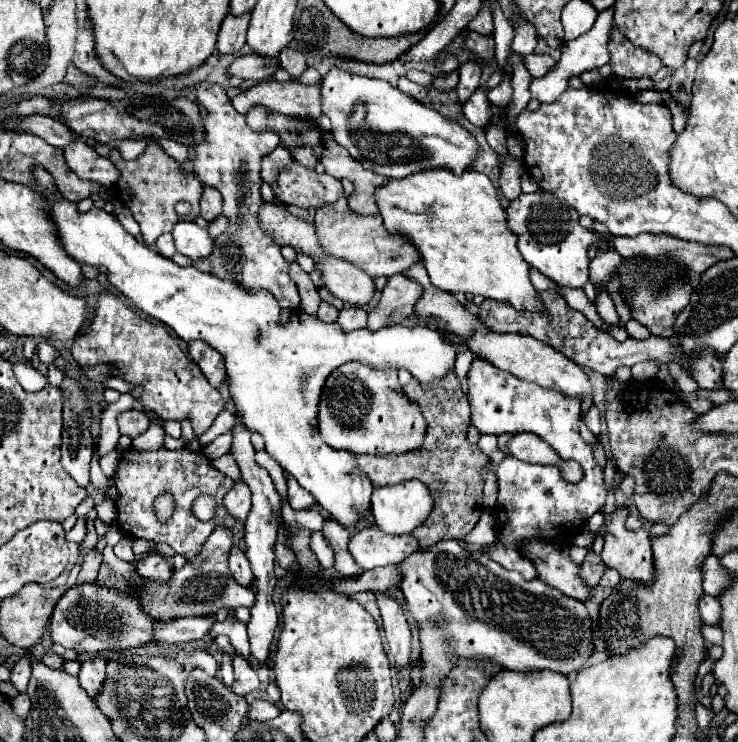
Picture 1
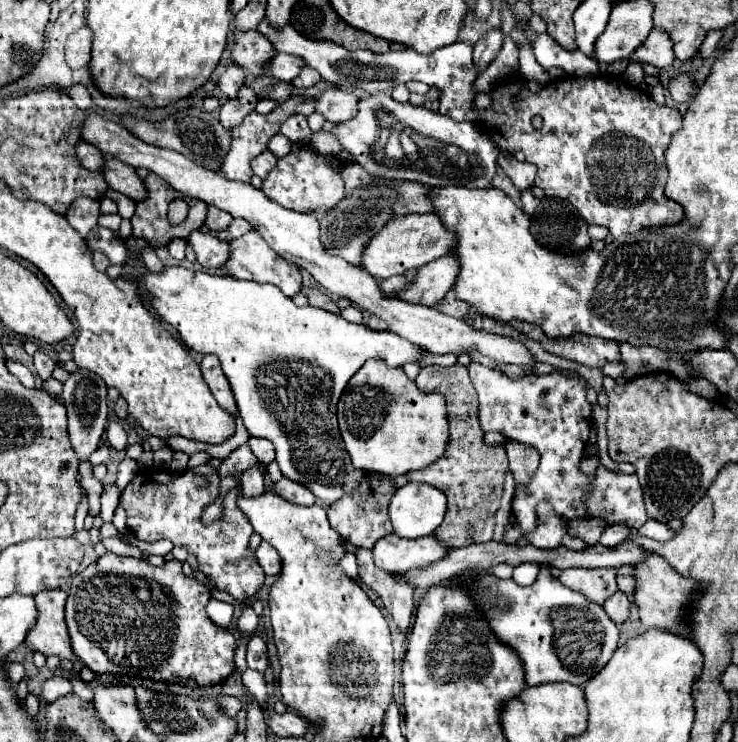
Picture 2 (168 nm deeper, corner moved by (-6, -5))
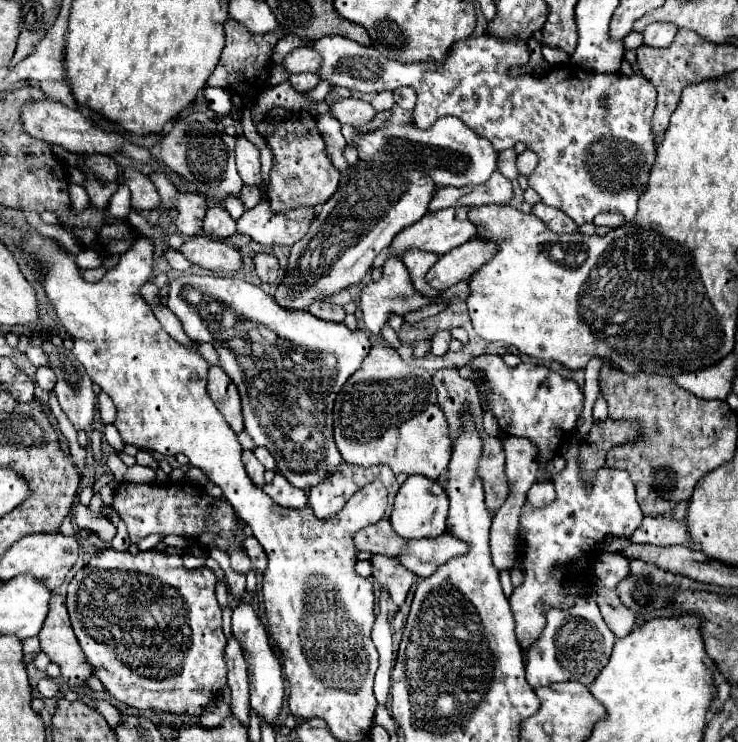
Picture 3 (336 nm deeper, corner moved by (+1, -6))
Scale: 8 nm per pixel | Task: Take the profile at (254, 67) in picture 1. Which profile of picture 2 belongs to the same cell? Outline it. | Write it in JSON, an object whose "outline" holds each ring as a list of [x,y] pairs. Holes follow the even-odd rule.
{"outline":[[[277,53],[269,63],[269,73],[273,77],[277,77],[279,81],[291,83],[297,77],[297,73],[301,71],[301,65],[305,65],[305,61],[301,61],[301,57],[295,57],[289,53]]]}

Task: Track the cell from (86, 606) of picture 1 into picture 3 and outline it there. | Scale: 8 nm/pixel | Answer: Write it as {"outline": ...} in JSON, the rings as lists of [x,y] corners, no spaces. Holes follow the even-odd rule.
{"outline":[[[104,548],[104,550],[94,552],[90,562],[94,562],[94,564],[84,566],[74,576],[74,580],[70,582],[66,606],[68,606],[68,614],[70,614],[72,628],[76,632],[76,638],[80,642],[88,662],[94,666],[94,674],[100,678],[104,688],[116,700],[124,702],[130,708],[200,716],[206,710],[206,706],[216,700],[216,696],[222,690],[222,686],[226,686],[226,658],[224,658],[226,642],[224,642],[224,632],[222,632],[222,610],[220,610],[220,606],[216,602],[216,594],[214,594],[214,584],[216,584],[214,572],[208,570],[208,568],[204,568],[204,570],[186,570],[184,564],[182,564],[182,556],[168,556],[168,554],[158,552],[158,550],[130,554],[130,552],[116,552],[112,548]]]}

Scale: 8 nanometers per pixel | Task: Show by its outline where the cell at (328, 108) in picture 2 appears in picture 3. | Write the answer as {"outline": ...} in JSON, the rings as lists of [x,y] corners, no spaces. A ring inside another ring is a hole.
{"outline":[[[346,98],[336,102],[330,108],[330,112],[336,116],[340,124],[350,124],[350,126],[364,126],[376,116],[376,110],[368,102],[356,98]]]}

